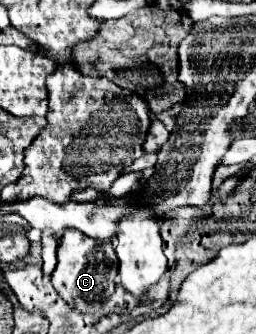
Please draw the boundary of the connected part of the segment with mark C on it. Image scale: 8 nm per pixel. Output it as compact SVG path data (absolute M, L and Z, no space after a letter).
M67 228L57 248L57 268L53 272L53 284L61 298L77 312L97 312L115 290L119 260L109 240L95 240L75 228Z

